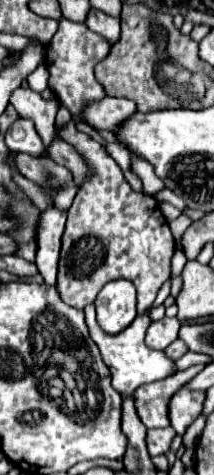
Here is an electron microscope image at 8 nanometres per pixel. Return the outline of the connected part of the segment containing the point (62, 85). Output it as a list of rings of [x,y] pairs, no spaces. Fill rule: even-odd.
[[[62,18],[60,28],[54,34],[52,42],[48,44],[46,50],[46,60],[48,60],[48,70],[50,70],[50,88],[58,96],[58,100],[72,112],[74,122],[78,122],[78,116],[84,108],[86,102],[90,100],[100,100],[106,96],[102,84],[94,78],[94,66],[104,60],[110,52],[110,42],[86,28],[86,24],[72,22]]]

